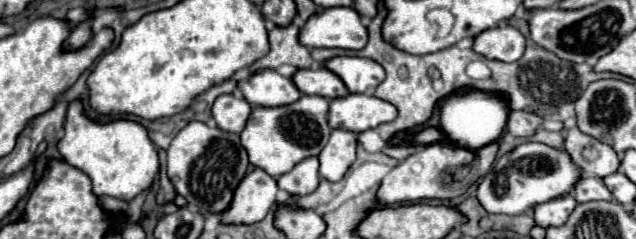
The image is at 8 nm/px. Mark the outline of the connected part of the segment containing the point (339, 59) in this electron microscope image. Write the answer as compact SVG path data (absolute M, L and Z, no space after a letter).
M335 56L325 62L325 68L335 72L349 92L371 92L385 80L385 70L371 58L359 56Z

